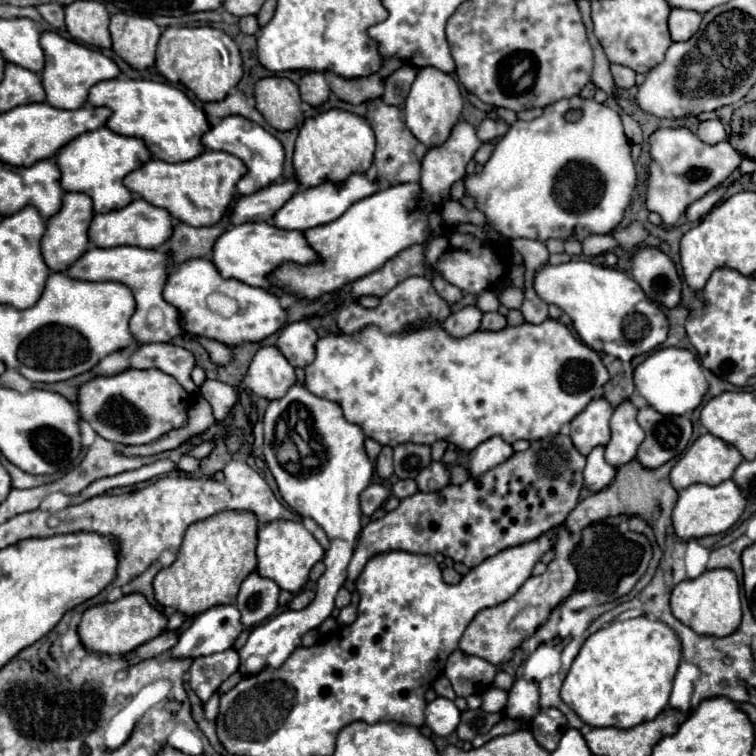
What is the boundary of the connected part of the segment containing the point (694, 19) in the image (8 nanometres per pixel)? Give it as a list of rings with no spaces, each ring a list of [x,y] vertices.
[[[672,8],[670,18],[668,18],[668,28],[672,34],[674,42],[684,42],[690,40],[698,26],[700,26],[702,14],[694,12],[694,10],[684,10],[684,8]]]

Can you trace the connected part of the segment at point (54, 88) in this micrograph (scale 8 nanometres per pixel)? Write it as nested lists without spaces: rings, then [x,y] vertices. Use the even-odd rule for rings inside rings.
[[[48,30],[42,32],[40,46],[46,56],[46,64],[42,70],[42,86],[46,90],[46,104],[52,104],[54,108],[80,108],[80,104],[86,104],[88,90],[96,82],[110,80],[120,74],[118,66],[101,50],[78,44],[74,40],[66,40],[56,32],[48,32]]]

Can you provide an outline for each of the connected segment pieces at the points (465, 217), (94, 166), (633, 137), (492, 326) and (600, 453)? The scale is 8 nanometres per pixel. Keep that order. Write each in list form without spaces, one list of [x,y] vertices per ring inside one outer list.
[[[450,198],[443,206],[442,216],[444,221],[451,225],[454,223],[472,223],[474,225],[483,226],[486,218],[482,212],[474,208],[466,210],[459,201]]]
[[[106,126],[98,128],[96,132],[84,132],[70,140],[66,146],[62,146],[56,156],[56,166],[60,168],[60,186],[66,192],[84,192],[92,198],[92,208],[94,212],[112,212],[116,208],[124,208],[128,200],[132,200],[132,192],[120,184],[132,168],[138,168],[144,164],[144,160],[150,160],[148,148],[144,148],[142,140],[120,136]]]
[[[622,114],[622,122],[624,122],[624,132],[626,132],[628,140],[630,140],[632,144],[640,144],[640,142],[642,142],[642,130],[640,130],[638,122],[636,122],[634,118],[626,116],[626,114]]]
[[[486,312],[480,330],[502,330],[506,326],[506,316],[500,312]]]
[[[602,446],[594,448],[586,458],[584,486],[590,492],[600,492],[602,488],[606,488],[610,484],[614,474],[616,474],[616,468],[604,460],[604,448]]]

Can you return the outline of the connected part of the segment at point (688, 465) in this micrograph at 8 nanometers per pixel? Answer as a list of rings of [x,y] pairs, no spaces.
[[[702,434],[672,468],[670,482],[678,492],[698,482],[716,486],[732,478],[742,460],[742,454],[734,446],[712,434]]]

